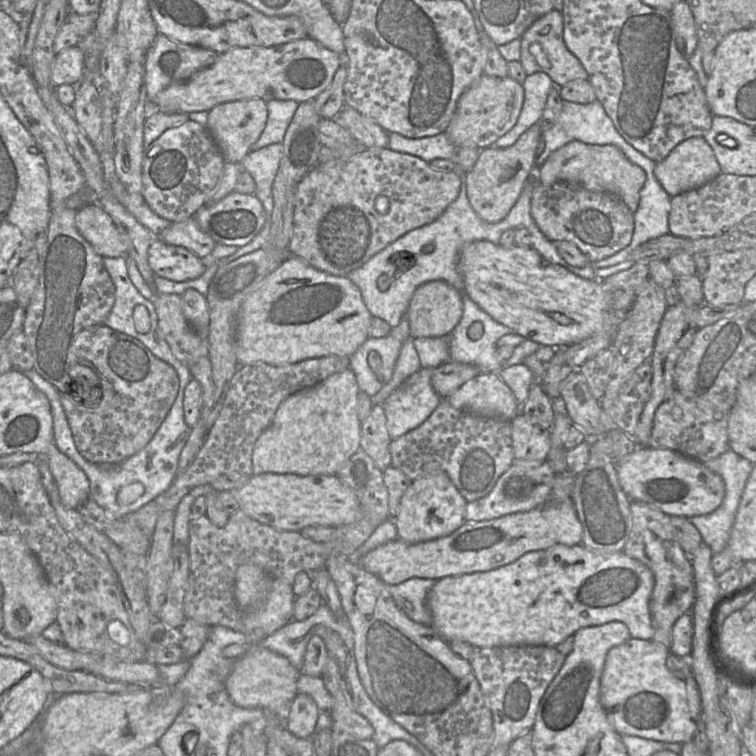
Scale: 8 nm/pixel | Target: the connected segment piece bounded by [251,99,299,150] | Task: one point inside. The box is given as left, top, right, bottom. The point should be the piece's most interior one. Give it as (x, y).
(280, 112)

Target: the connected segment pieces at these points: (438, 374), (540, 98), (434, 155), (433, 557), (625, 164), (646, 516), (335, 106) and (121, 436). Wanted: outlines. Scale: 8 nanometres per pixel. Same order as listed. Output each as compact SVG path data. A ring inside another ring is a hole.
M447 362L433 368L431 384L442 397L448 397L466 381L480 374L477 367L457 362Z
M544 72L527 75L524 83L524 101L516 124L506 134L501 136L494 147L507 148L512 146L519 137L532 125L542 119L543 110L554 82Z
M445 132L422 138L408 138L398 133L389 133L388 147L397 152L417 156L428 163L433 159L455 162L456 148Z
M561 397L552 400L555 419L547 462L554 472L555 480L552 497L546 503L526 512L492 520L465 522L450 535L427 542L410 544L395 539L361 557L358 566L387 585L397 585L411 578L436 581L448 576L489 571L512 563L531 551L547 549L556 544L581 544L583 528L572 501L575 474L567 465L564 446L567 431L573 423L567 414L564 400Z
M572 141L552 152L536 169L536 184L550 185L554 182L567 182L590 191L610 193L622 199L633 213L638 208L640 190L645 180L645 171L632 163L618 147L590 145L580 141Z
M630 501L630 512L632 526L622 552L643 563L653 573L654 587L649 599L649 611L654 629L652 640L670 648L674 623L680 616L690 612L695 600L690 556L680 546L670 516L639 501Z
M343 62L337 69L330 86L314 100L314 105L321 119L335 120L344 105L344 84L347 67Z
M104 324L79 332L72 352L74 357L92 363L114 390L111 407L97 414L77 409L74 401L81 405L85 402L77 398L72 384L66 388L67 395L56 390L76 449L90 463L118 465L144 448L164 421L178 394L177 372L155 357L138 339Z

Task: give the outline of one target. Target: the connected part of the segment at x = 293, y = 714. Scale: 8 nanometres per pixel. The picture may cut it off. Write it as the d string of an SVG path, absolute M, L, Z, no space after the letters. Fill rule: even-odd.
M298 693L289 704L286 727L297 738L312 739L320 713L309 695Z

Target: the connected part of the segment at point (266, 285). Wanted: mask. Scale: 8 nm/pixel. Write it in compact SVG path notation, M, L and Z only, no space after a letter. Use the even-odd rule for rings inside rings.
M288 255L241 304L236 323L236 359L239 365L264 362L282 366L329 355L351 356L369 338L372 317L360 289L347 276L320 271Z

